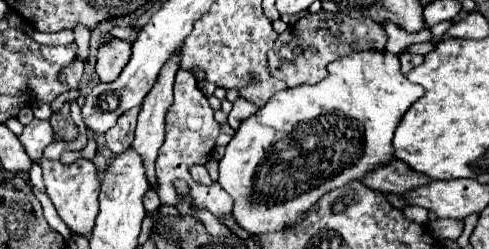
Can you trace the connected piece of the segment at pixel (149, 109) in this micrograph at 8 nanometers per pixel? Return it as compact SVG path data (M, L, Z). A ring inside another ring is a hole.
M180 48L168 64L164 64L164 70L160 70L160 76L156 84L152 86L152 92L144 98L142 110L138 114L138 126L136 126L136 138L130 146L136 154L142 156L146 176L152 188L156 188L156 174L154 174L154 160L158 156L158 148L164 142L164 116L168 108L172 106L172 86L174 76L180 70Z

